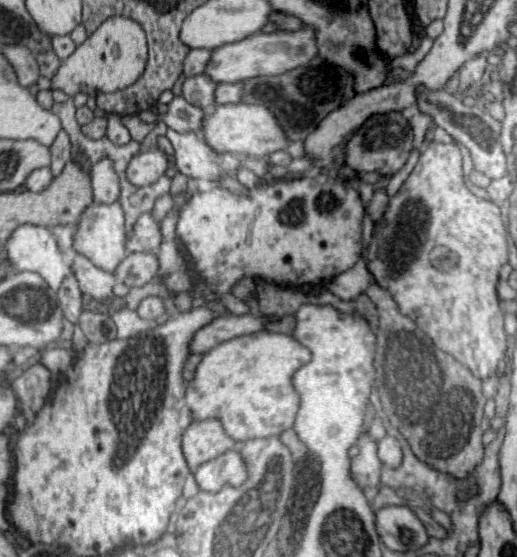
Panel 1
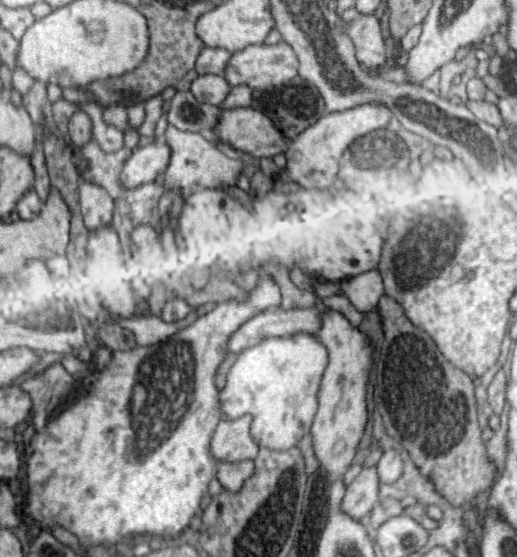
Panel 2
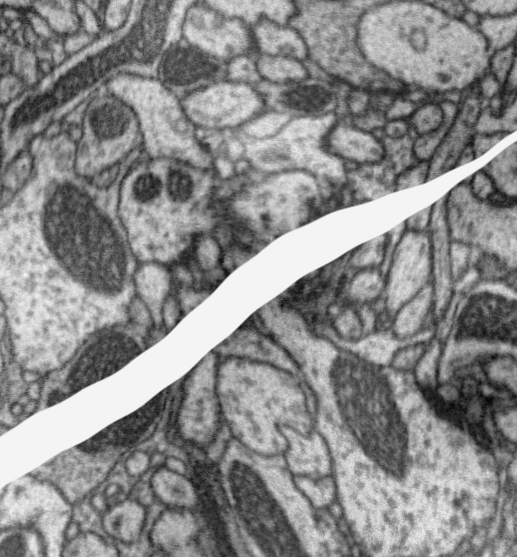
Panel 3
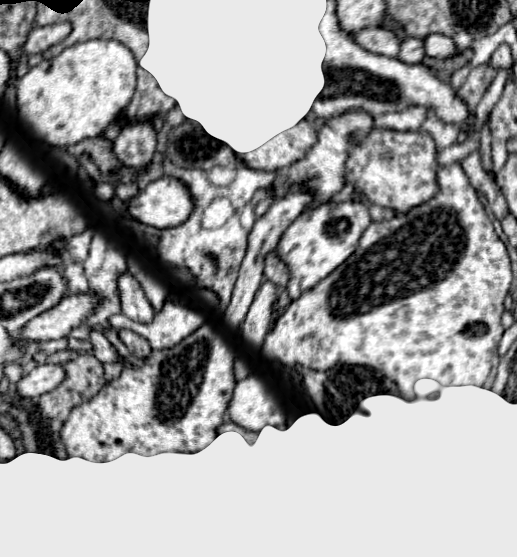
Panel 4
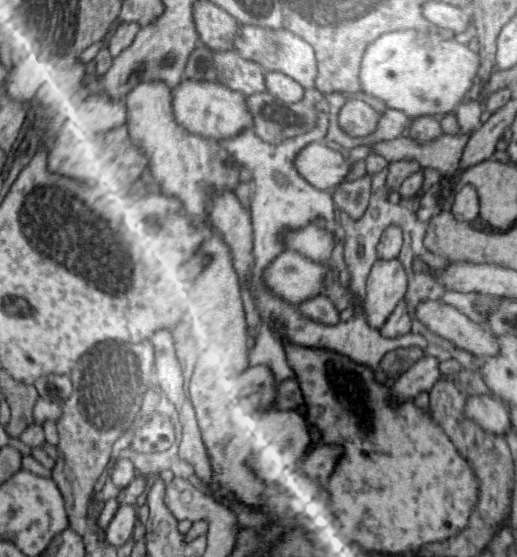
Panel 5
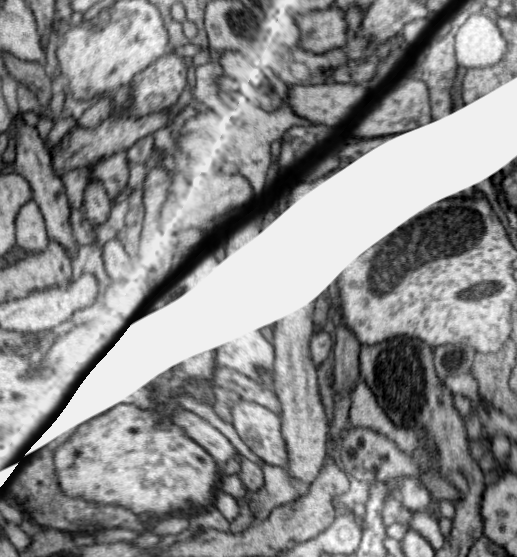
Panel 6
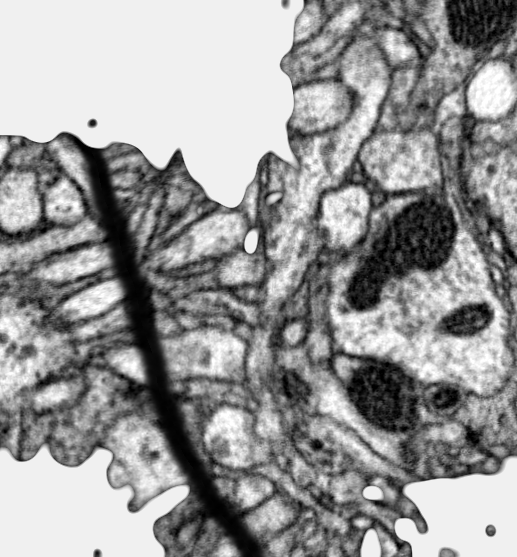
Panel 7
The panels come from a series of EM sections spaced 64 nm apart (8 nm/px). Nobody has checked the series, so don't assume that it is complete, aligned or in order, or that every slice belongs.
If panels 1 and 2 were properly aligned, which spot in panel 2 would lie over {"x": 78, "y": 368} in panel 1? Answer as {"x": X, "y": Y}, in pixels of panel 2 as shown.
{"x": 94, "y": 371}

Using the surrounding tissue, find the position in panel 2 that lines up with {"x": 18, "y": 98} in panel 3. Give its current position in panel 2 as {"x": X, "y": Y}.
{"x": 484, "y": 125}

